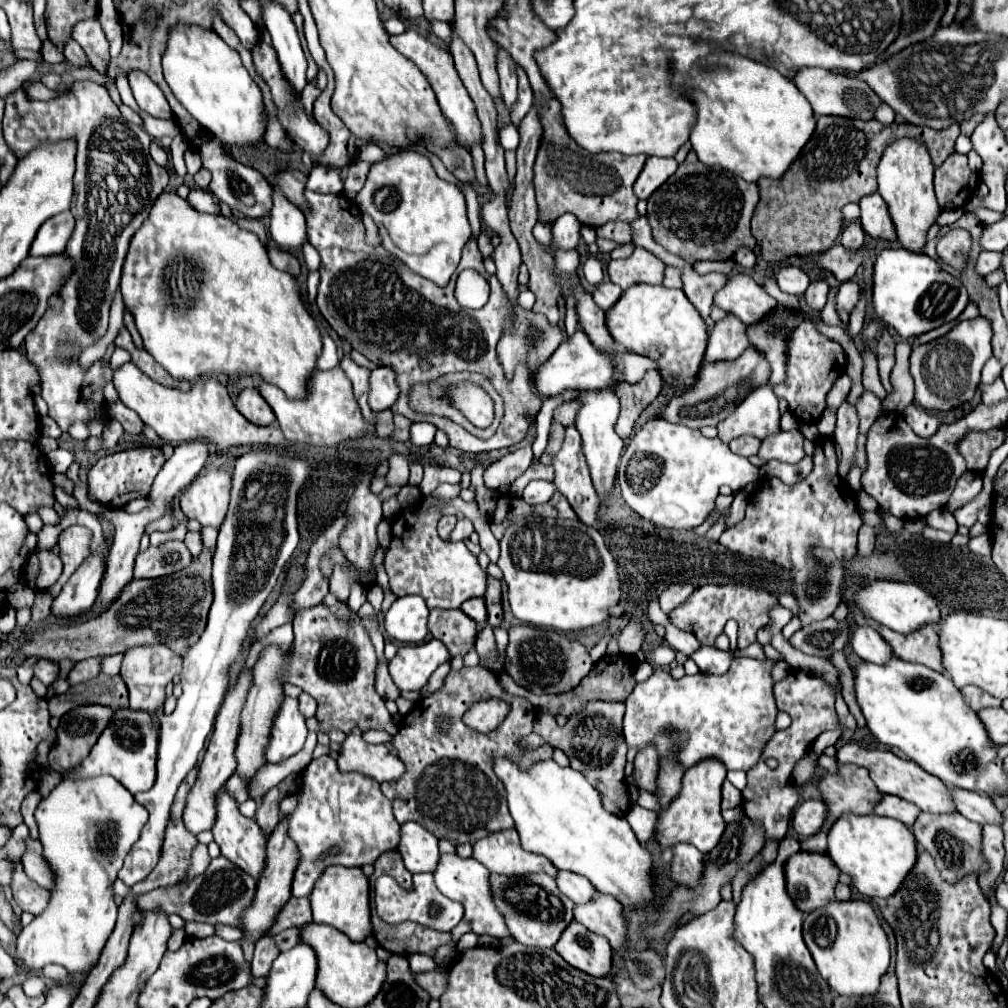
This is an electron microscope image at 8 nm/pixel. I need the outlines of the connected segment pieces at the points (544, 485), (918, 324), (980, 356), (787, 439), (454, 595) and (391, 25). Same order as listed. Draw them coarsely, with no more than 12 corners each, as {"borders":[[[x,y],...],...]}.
{"borders":[[[531,481],[523,499],[539,505],[555,495],[553,481]],[[925,253],[875,261],[877,317],[903,339],[955,321],[967,287]],[[989,319],[915,347],[915,401],[969,401],[993,355]],[[801,429],[777,431],[763,439],[759,459],[797,463]],[[441,483],[431,505],[393,519],[385,571],[397,597],[457,609],[485,595],[487,573],[463,541],[437,535]],[[387,17],[383,27],[389,35],[405,31],[405,25],[399,17]]]}

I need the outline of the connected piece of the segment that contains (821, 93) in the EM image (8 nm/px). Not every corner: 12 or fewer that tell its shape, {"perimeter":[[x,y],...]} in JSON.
{"perimeter":[[803,67],[793,77],[815,115],[871,119],[865,81]]}

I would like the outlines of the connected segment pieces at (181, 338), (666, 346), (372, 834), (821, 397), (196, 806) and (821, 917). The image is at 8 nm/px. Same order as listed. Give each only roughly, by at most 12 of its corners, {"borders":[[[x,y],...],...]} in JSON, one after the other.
{"borders":[[[161,193],[125,309],[175,379],[301,397],[321,335],[255,233]],[[635,283],[605,313],[619,347],[693,387],[707,325],[683,289]],[[323,755],[303,769],[287,833],[293,897],[331,865],[399,843],[379,783]],[[803,321],[773,387],[799,423],[817,423],[847,365],[845,351]],[[253,669],[225,695],[183,811],[197,835],[215,821],[215,791],[235,773]],[[867,901],[807,913],[803,939],[835,993],[875,995],[889,941]]]}

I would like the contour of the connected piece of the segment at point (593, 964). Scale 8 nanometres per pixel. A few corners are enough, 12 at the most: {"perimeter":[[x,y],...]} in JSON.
{"perimeter":[[571,921],[555,951],[575,969],[603,977],[611,945]]}

